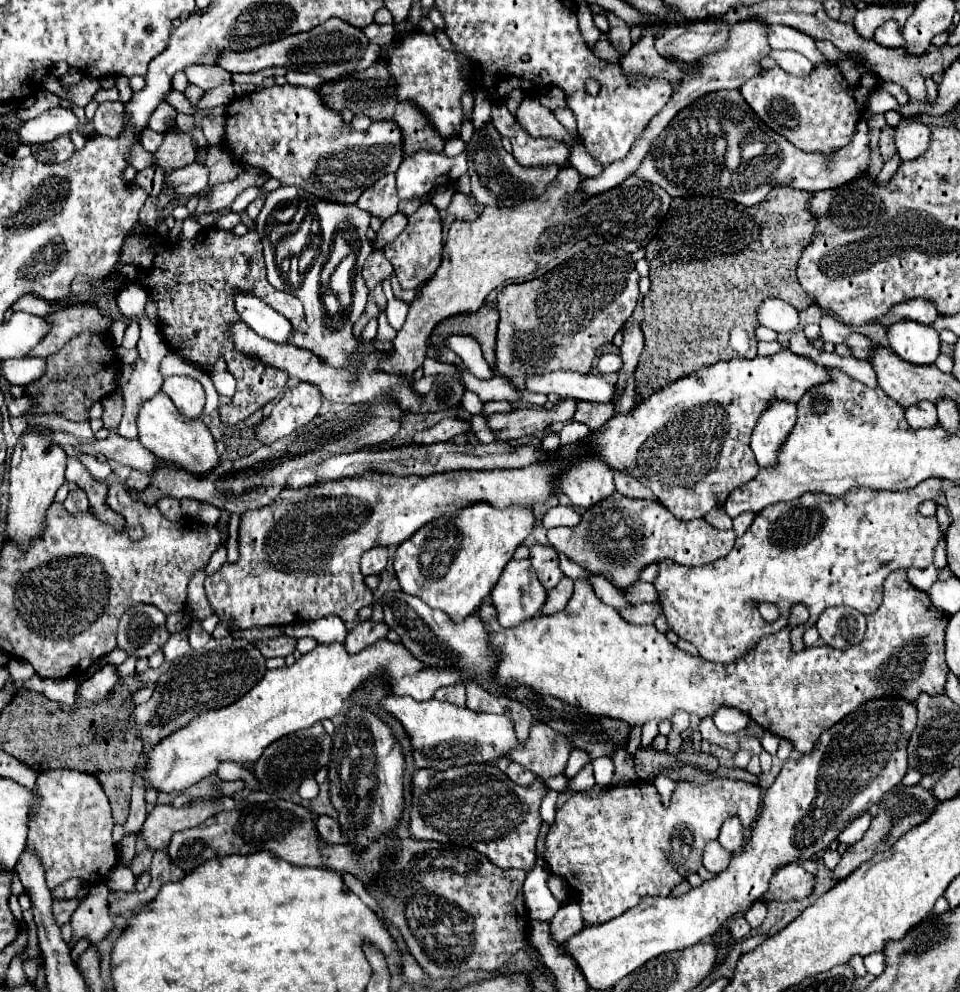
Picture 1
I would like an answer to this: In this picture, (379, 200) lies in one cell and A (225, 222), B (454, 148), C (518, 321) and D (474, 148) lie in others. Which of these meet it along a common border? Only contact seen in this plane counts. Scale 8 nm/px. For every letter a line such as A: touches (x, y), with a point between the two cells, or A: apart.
A: apart
B: apart
C: apart
D: apart

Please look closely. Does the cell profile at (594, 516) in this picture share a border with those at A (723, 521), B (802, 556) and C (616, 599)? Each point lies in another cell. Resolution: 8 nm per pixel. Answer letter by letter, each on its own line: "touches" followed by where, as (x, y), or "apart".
A: touches (714, 526)
B: touches (700, 564)
C: touches (610, 581)

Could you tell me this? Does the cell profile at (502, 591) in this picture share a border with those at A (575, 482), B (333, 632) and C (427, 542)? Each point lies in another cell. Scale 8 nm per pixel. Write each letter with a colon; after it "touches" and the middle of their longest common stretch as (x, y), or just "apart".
A: apart
B: apart
C: touches (498, 579)

